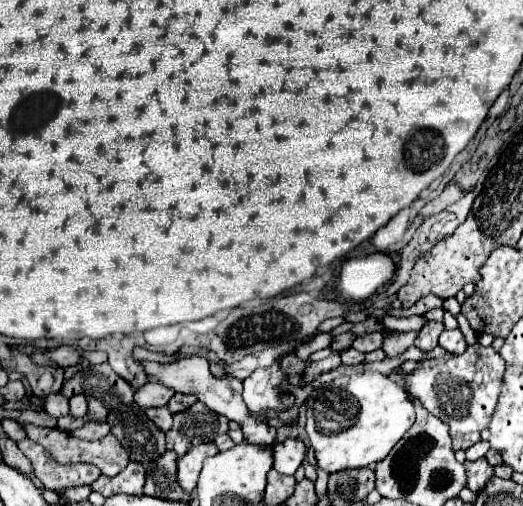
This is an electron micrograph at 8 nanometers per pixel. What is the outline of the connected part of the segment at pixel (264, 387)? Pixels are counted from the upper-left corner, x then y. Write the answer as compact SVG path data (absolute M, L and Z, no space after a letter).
M281 358L275 360L271 366L259 368L255 374L245 378L243 380L243 386L245 386L243 400L247 408L263 418L269 418L267 410L285 412L287 408L281 398L289 390L281 390L283 382L287 382L287 374L285 370L281 370Z

